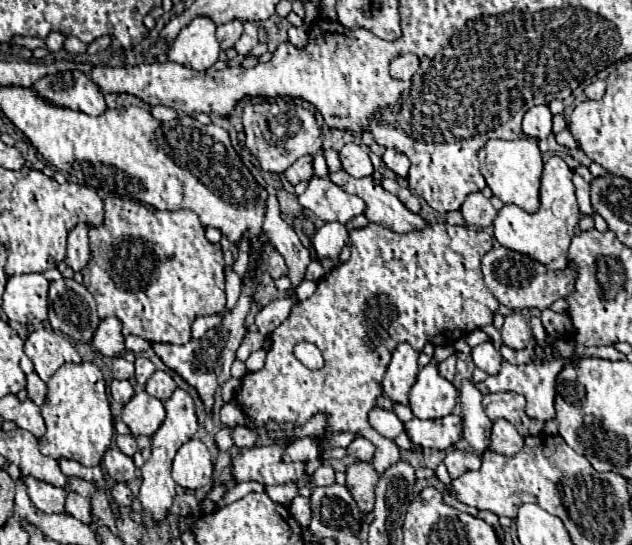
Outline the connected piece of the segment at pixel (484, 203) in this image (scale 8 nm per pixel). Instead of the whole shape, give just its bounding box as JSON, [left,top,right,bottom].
[461,192,497,228]

